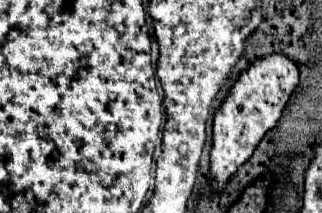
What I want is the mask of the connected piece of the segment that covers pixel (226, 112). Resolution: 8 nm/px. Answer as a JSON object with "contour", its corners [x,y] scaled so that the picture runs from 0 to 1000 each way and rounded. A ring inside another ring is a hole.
{"contour":[[[882,258],[789,286],[758,333],[665,549],[665,681],[652,709],[652,887],[683,915],[714,831],[783,737],[807,653],[863,577],[882,493],[925,399],[925,315]]]}

